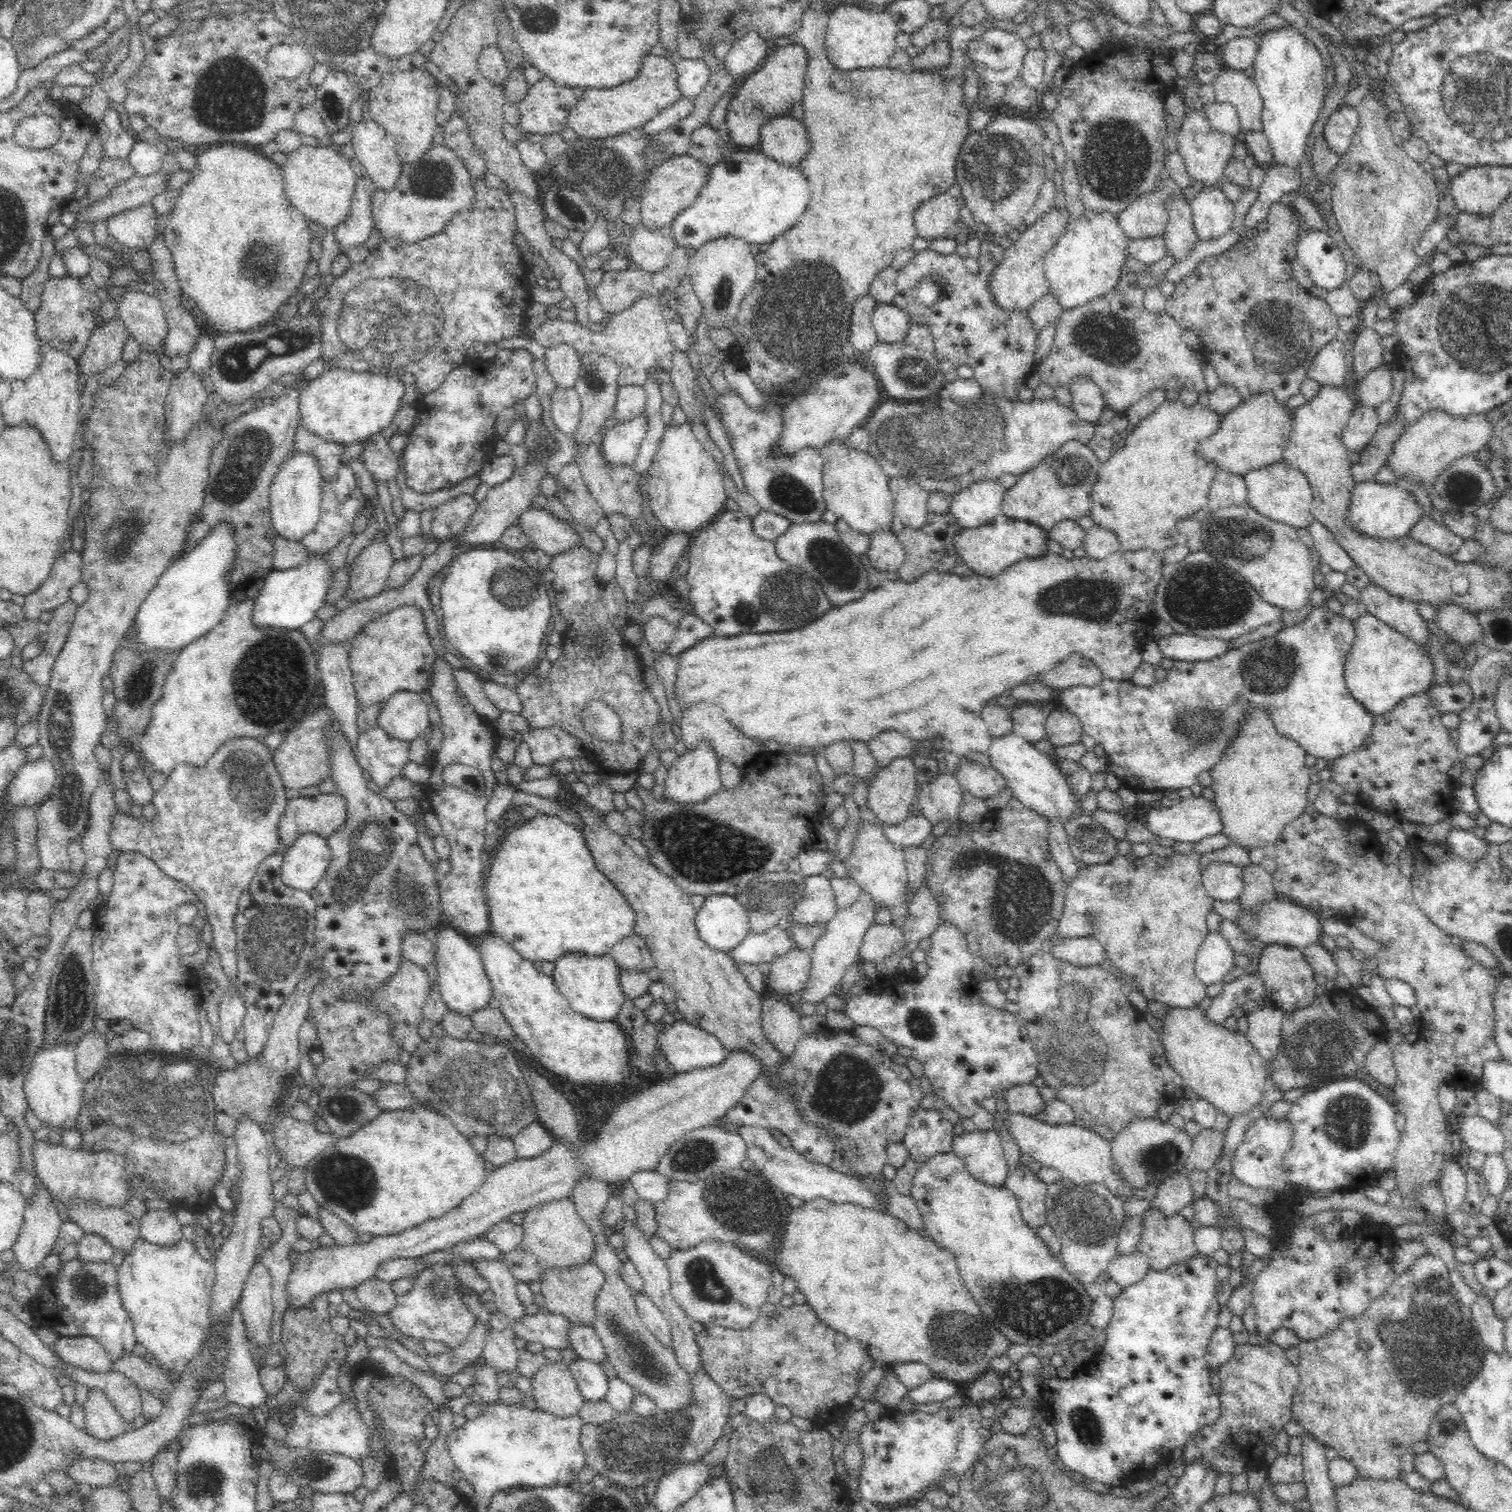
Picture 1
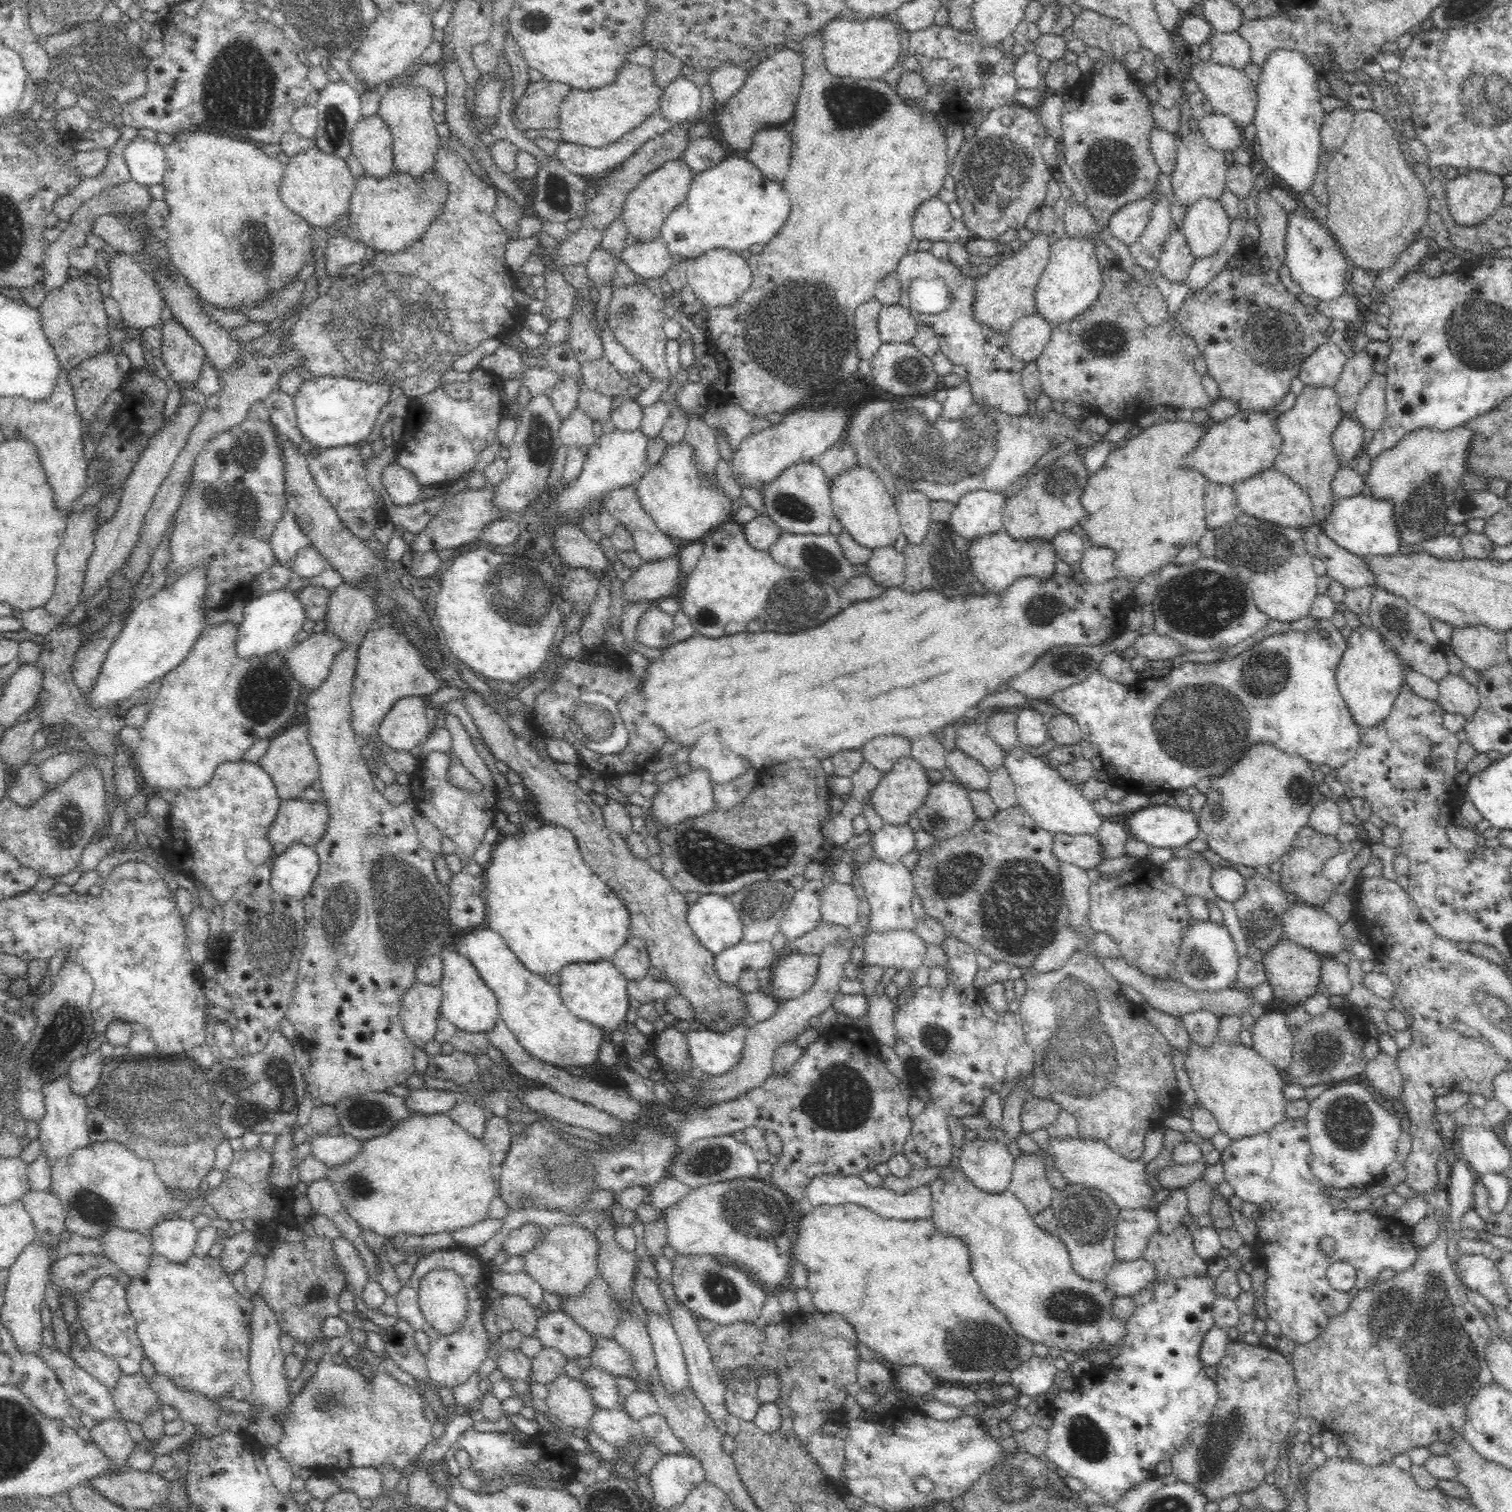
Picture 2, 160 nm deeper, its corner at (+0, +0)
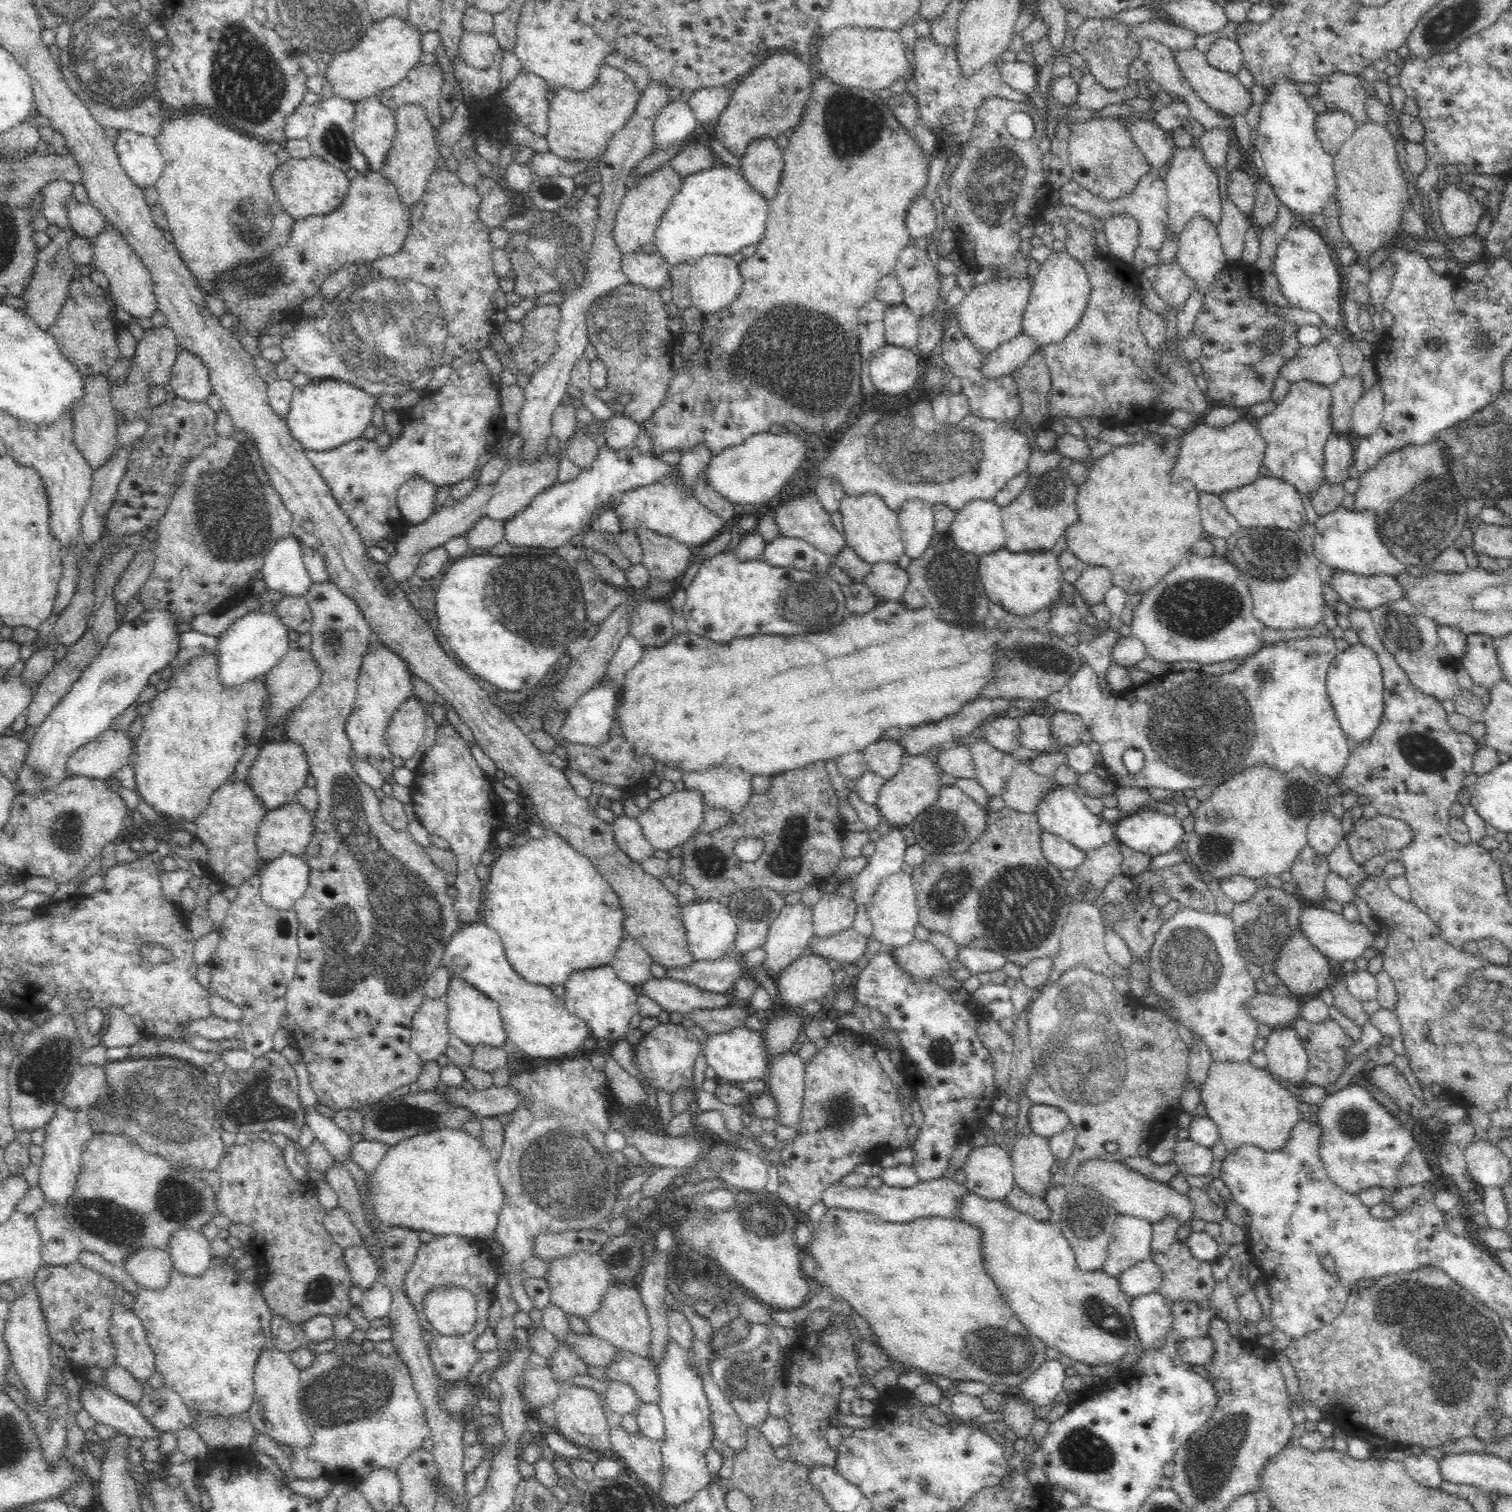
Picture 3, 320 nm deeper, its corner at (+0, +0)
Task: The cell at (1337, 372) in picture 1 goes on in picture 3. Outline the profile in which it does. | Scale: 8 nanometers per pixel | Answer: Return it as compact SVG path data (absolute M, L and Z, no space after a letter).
M1322 340L1311 347L1301 345L1297 355L1284 363L1279 375L1291 383L1309 380L1331 386L1343 375L1339 351L1340 348L1333 346L1329 340Z

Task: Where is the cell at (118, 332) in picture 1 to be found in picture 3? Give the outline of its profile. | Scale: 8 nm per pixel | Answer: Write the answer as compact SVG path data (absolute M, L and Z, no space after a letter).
M86 374L84 377L84 394L78 402L74 402L74 414L73 414L73 440L76 444L78 451L82 454L82 457L86 460L86 463L90 465L95 471L99 467L109 462L109 458L116 451L116 435L118 434L118 420L114 416L115 412L112 407L111 390L114 383L110 385L106 380L104 374Z

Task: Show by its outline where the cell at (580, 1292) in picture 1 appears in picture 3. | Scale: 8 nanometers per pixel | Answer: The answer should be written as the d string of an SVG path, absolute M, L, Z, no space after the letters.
M626 1283L610 1284L602 1298L600 1310L588 1316L585 1322L592 1335L607 1340L618 1350L647 1358L651 1350L651 1328L646 1307L644 1307L637 1286L630 1286Z

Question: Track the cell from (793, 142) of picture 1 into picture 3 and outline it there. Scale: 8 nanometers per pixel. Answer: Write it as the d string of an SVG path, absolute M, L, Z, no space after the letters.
M776 135L754 138L740 159L739 168L750 186L767 200L774 198L784 168L783 151L776 143Z

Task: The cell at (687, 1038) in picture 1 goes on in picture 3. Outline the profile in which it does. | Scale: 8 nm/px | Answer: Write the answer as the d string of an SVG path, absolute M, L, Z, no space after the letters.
M747 1027L734 1028L729 1032L708 1035L708 1039L703 1042L701 1040L701 1054L706 1057L707 1066L712 1066L716 1076L727 1080L735 1080L737 1082L748 1082L749 1080L765 1080L769 1068L768 1059L766 1059L765 1041L762 1034L753 1032Z

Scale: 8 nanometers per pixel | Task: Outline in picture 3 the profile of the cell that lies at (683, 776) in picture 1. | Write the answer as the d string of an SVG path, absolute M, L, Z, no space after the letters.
M674 790L652 801L637 817L637 821L641 824L642 832L653 849L668 851L684 844L698 830L704 820L704 805L702 793L698 790Z

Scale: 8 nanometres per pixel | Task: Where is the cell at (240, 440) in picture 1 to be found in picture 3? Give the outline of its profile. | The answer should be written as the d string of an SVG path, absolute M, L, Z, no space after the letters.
M234 430L230 438L219 436L218 440L213 445L204 449L196 459L191 459L187 462L185 472L186 476L184 476L182 484L178 486L178 490L174 492L170 504L167 506L167 511L159 518L158 524L152 528L156 533L154 566L151 568L148 580L144 582L142 588L137 592L138 600L144 605L145 610L166 610L166 608L170 608L177 624L180 624L180 622L189 622L193 616L212 612L220 604L224 604L228 598L234 598L234 596L246 592L250 588L250 580L255 579L258 571L263 569L266 554L271 552L272 546L276 544L276 540L280 540L282 536L290 536L292 522L291 512L286 510L282 499L274 491L274 487L270 485L268 474L262 465L260 453L258 453L254 441L250 439L250 435L243 431Z

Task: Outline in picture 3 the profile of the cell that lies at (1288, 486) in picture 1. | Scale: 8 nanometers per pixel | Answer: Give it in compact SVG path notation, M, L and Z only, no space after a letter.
M1260 476L1251 484L1221 493L1226 510L1238 521L1239 528L1283 528L1300 532L1309 527L1298 490L1278 477Z

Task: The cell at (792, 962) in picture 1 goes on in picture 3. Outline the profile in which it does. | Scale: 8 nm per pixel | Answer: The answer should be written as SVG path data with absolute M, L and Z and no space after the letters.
M811 952L800 956L792 962L777 978L777 998L779 1002L789 1004L793 1008L802 1008L808 1002L823 999L833 987L833 970L824 958Z

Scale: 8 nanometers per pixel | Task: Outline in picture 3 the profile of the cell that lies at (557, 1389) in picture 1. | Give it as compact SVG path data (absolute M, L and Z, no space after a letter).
M568 1385L562 1389L552 1408L557 1417L556 1430L564 1439L576 1444L581 1449L587 1449L600 1455L600 1459L616 1457L611 1444L611 1428L607 1424L603 1405L594 1390L586 1388L586 1386Z

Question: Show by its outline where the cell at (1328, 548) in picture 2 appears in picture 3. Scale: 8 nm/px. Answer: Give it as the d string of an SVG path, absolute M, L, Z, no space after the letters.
M1333 570L1331 587L1351 608L1371 611L1382 604L1404 599L1404 587L1398 579L1386 574L1362 576L1353 572Z

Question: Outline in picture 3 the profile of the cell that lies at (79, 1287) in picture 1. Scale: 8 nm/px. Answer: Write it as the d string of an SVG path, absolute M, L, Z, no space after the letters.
M122 1302L114 1304L112 1308L112 1316L109 1320L110 1339L114 1343L114 1351L116 1351L116 1363L127 1369L127 1372L134 1376L134 1379L140 1383L146 1383L148 1378L156 1372L154 1353L148 1344L146 1338L146 1329L143 1327L141 1320L133 1309L126 1309Z

